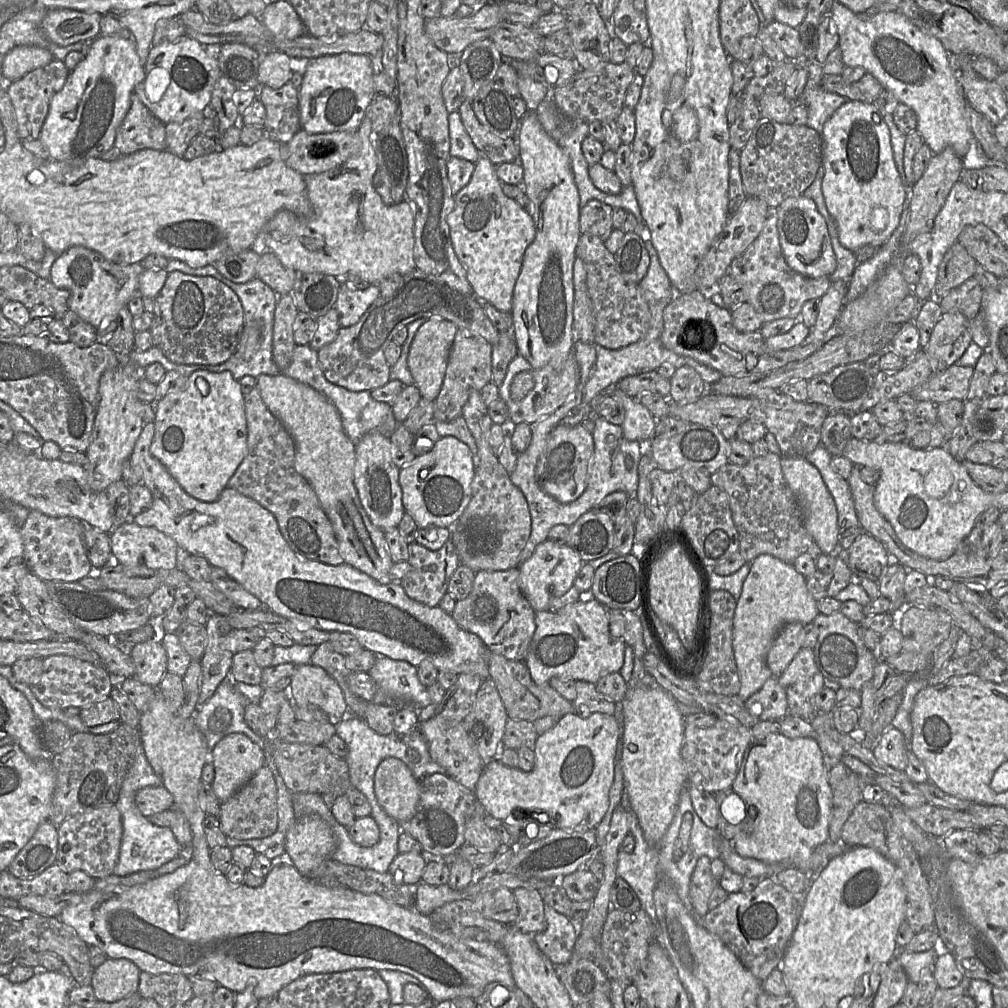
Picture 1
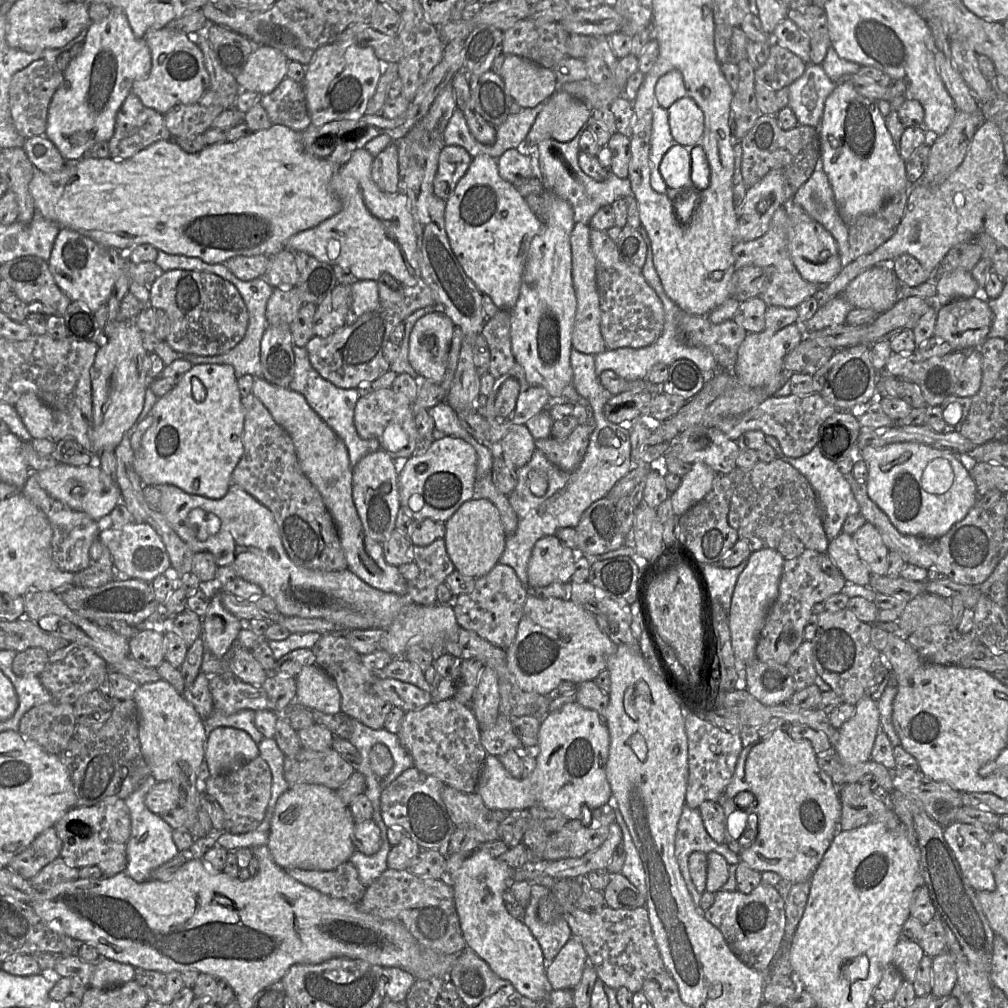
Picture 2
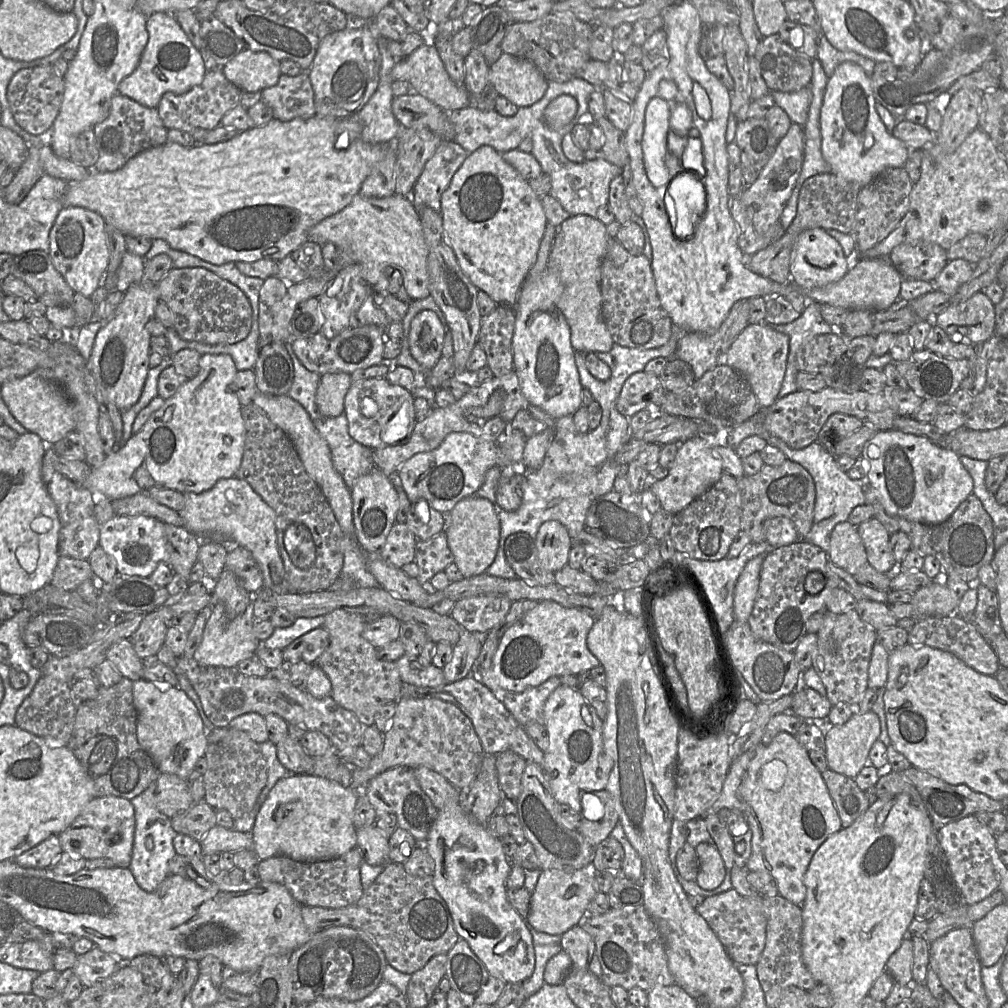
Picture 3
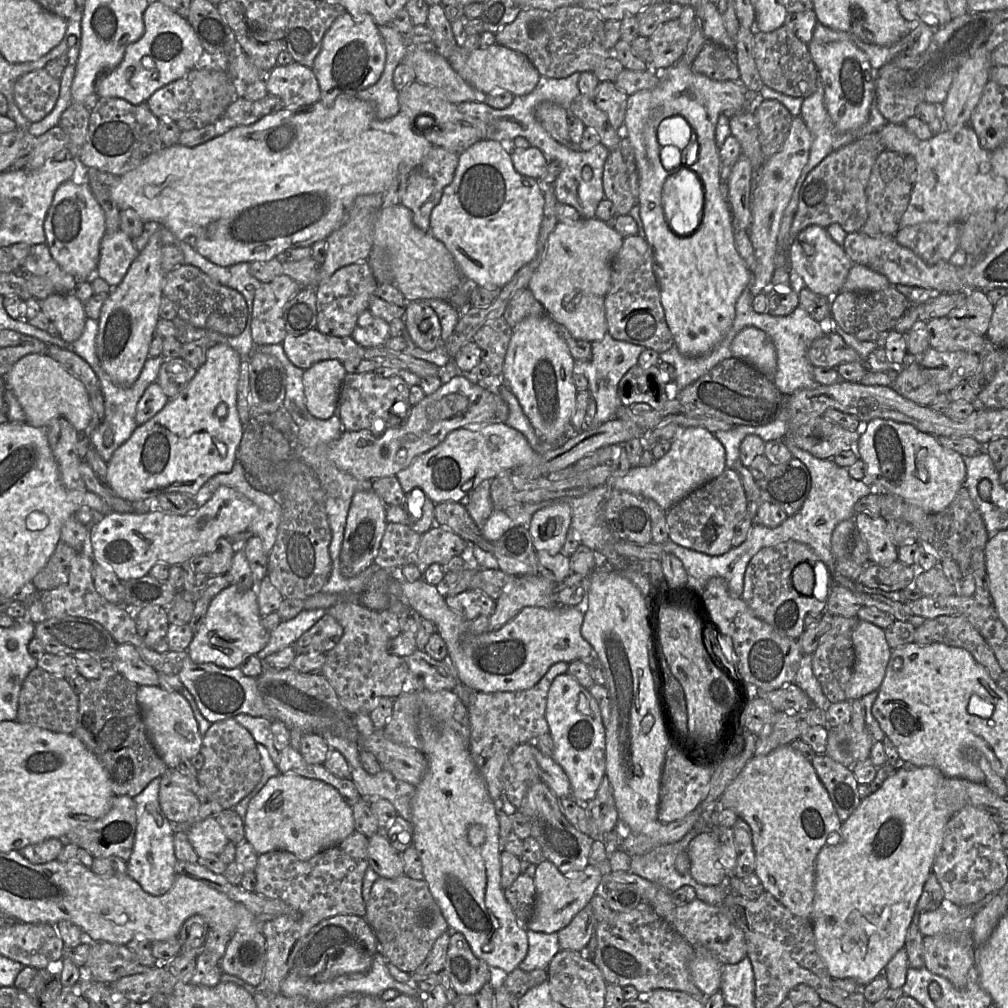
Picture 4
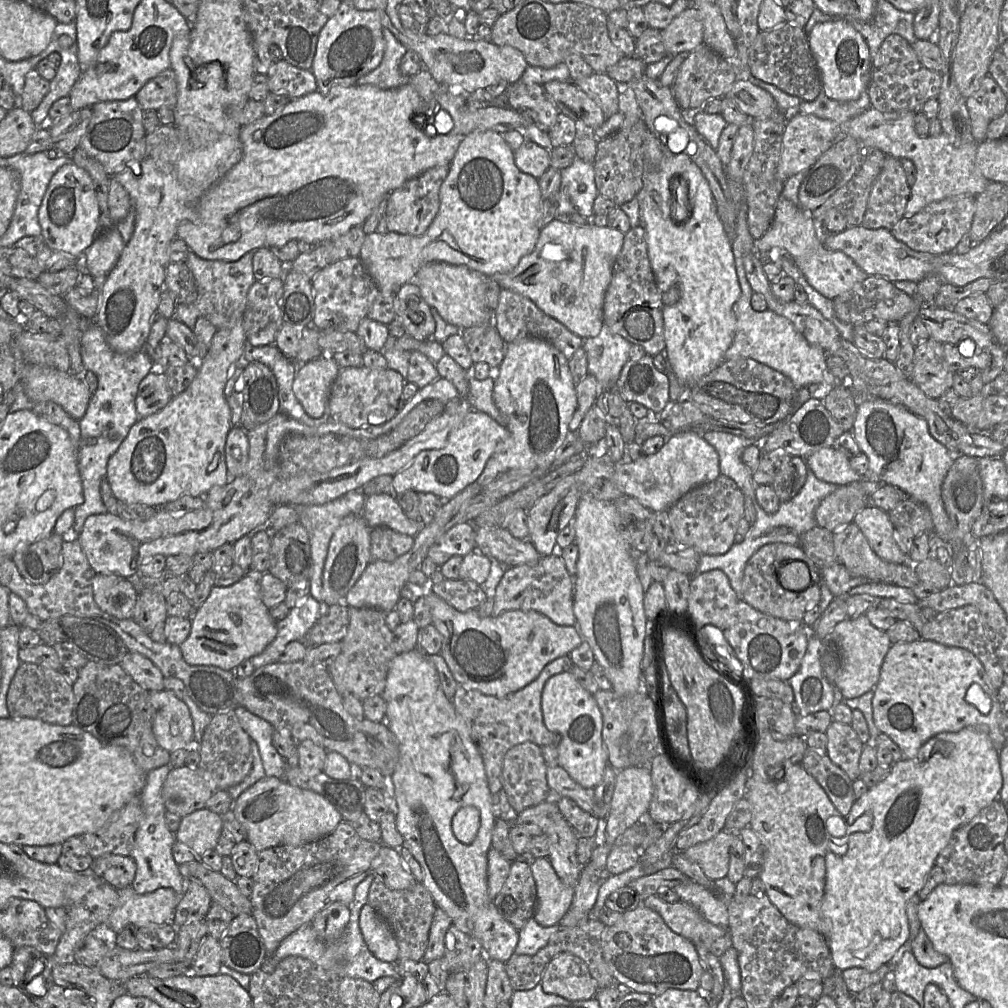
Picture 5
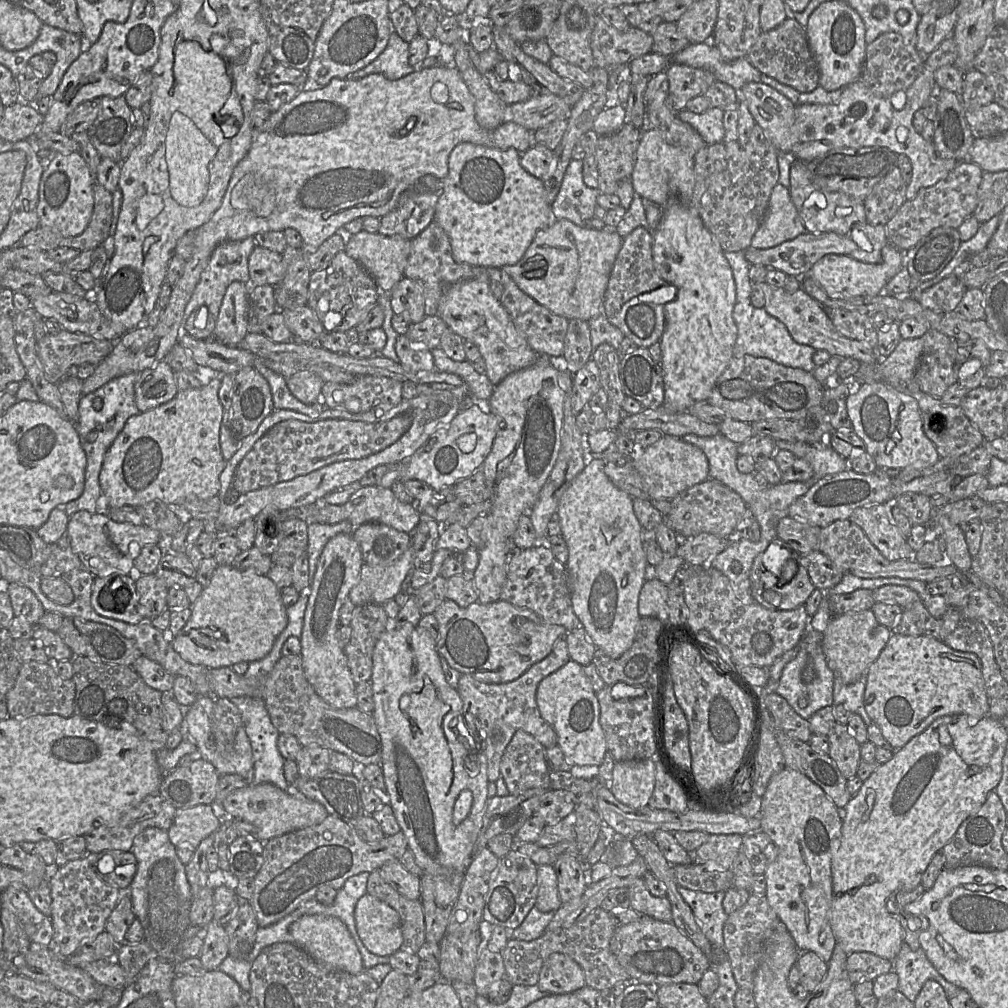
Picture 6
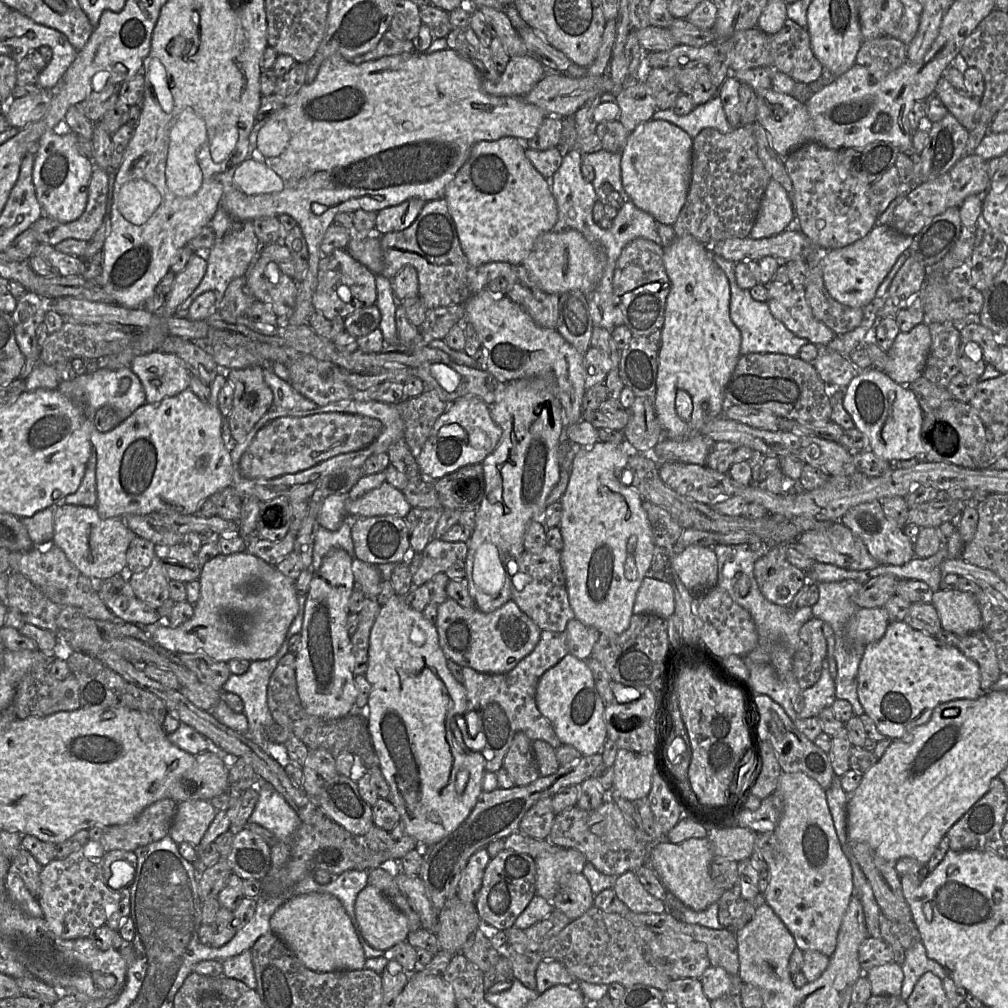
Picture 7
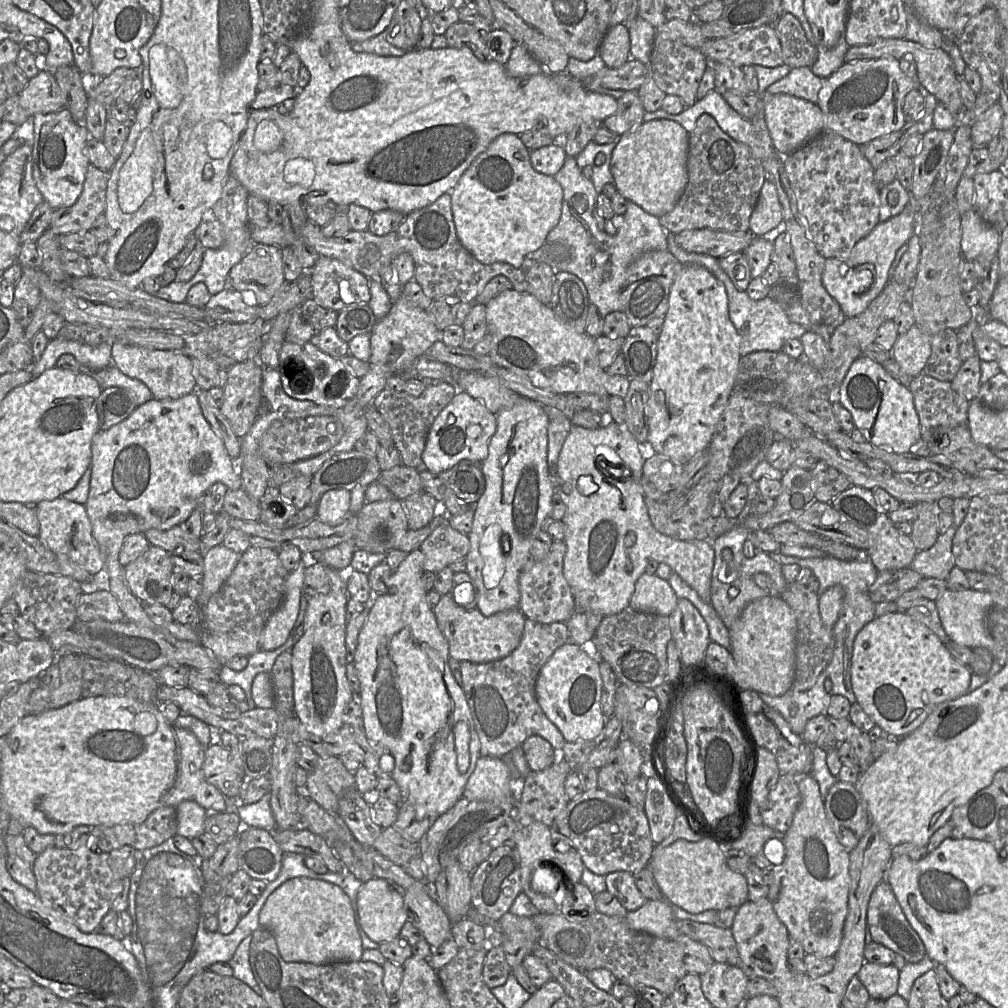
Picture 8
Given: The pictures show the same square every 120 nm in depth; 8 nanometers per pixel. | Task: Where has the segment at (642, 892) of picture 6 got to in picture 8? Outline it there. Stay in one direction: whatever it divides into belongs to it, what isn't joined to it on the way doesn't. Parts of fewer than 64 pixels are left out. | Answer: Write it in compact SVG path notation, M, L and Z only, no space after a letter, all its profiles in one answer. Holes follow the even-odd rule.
M615 871L605 875L607 891L614 895L627 911L639 909L647 901L638 889L633 874Z

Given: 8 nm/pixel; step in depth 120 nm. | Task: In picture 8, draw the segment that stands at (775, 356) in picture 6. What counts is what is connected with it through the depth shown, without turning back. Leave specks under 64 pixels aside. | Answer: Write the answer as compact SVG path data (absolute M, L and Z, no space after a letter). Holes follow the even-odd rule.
M697 254L697 258L682 262L682 265L703 267L724 284L728 297L729 317L742 338L740 347L741 357L758 351L782 352L786 341L790 339L800 340L801 336L807 332L801 325L791 322L780 304L772 298L767 296L756 301L752 300L745 291L739 291L720 267L719 259L705 254Z

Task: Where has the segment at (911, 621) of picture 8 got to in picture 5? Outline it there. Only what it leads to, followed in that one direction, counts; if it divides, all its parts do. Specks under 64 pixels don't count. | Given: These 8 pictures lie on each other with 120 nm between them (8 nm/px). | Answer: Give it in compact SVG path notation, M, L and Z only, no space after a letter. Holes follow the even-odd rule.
M919 638L913 642L894 643L890 646L884 658L880 678L874 688L874 696L872 699L874 723L881 732L888 735L899 746L903 753L904 760L915 758L921 747L937 734L941 732L957 732L963 728L976 728L985 732L990 737L995 749L1000 753L1006 743L1006 739L1000 728L1001 705L998 700L997 691L998 690L995 690L990 685L985 669L980 660L972 652L965 648L945 646L943 644L931 640L924 640L922 638Z

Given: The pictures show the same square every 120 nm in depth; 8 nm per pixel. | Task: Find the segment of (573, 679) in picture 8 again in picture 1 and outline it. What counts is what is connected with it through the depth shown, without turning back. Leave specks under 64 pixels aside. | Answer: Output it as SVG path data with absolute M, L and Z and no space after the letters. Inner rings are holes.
M575 711L565 714L550 730L538 735L534 747L535 766L531 771L508 767L498 758L486 763L474 790L476 799L487 814L502 821L510 821L511 815L519 810L535 814L534 819L539 823L551 822L555 828L567 831L596 829L609 807L619 738L620 724L614 715L596 712L582 718Z

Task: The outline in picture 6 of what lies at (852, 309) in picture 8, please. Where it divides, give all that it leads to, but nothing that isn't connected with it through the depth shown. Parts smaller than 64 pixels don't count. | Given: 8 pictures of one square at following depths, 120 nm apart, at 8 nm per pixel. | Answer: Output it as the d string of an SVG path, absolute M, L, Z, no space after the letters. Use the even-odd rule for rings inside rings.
M891 243L882 248L881 255L879 263L871 264L845 255L828 254L817 261L806 274L815 279L831 299L875 297L884 292L886 284L899 272L904 261L904 252Z

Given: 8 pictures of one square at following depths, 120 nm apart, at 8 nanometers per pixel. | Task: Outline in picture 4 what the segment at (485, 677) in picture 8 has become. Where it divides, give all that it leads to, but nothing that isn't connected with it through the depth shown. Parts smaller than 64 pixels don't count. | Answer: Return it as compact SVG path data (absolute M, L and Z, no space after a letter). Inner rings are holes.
M566 662L553 664L541 680L527 690L492 693L472 691L468 696L469 751L492 800L497 800L503 792L501 772L508 754L516 746L534 743L539 736L549 733L545 717L548 691L555 677L565 674L568 667L569 663Z

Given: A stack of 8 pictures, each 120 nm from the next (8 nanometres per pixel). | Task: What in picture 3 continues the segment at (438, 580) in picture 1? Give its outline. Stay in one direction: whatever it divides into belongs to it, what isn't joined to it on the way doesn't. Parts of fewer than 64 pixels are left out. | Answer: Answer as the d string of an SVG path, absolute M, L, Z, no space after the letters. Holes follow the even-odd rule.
M445 531L438 533L428 540L417 540L414 562L418 566L418 576L416 579L429 594L436 592L436 590L433 590L430 580L435 574L444 571L447 566L454 562L454 556L448 546Z

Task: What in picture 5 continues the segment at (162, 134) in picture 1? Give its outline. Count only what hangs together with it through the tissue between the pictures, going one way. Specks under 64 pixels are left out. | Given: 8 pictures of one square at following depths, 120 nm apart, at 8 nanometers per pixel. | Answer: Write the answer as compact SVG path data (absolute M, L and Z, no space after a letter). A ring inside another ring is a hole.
M135 97L96 103L88 128L78 148L97 160L109 176L131 168L136 176L141 174L141 161L146 157L146 135L143 125L143 109Z

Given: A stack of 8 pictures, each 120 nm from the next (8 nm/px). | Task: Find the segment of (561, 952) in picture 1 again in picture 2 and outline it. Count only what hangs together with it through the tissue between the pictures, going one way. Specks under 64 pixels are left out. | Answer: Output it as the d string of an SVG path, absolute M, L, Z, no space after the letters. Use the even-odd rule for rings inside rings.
M531 884L530 901L525 908L523 923L537 939L542 949L544 960L551 962L573 934L563 916L557 918L552 923L543 923L538 918L537 910L539 902L549 892L550 889L543 885Z

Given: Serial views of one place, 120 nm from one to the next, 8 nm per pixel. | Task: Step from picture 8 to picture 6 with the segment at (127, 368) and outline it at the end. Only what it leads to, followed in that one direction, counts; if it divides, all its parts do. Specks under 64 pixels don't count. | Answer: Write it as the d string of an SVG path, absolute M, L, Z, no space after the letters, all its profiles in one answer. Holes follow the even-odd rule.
M166 360L139 373L135 384L135 400L140 412L147 412L168 401L178 393L174 370Z

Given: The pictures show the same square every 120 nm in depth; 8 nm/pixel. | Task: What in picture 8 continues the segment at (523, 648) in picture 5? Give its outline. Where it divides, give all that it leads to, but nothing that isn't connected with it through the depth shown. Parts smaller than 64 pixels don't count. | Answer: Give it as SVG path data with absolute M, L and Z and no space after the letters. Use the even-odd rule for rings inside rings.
M450 594L441 596L433 611L438 627L447 639L450 657L474 663L492 662L508 656L519 645L526 621L519 608L486 617L477 608L465 609L458 605Z

